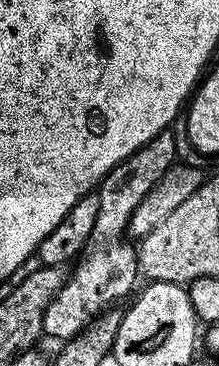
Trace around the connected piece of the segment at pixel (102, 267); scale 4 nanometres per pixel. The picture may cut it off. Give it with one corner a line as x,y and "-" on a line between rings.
166,129
131,157
115,165
111,173
101,180
96,192
99,197
99,218
95,221
87,250
74,264
74,271
66,278
63,289
52,298
44,311
41,325
46,336
50,335
56,341
74,339
102,311
117,305
129,290
132,292
138,286
139,268
134,244
121,243
121,238
126,238
131,213
135,213
139,201
151,193
159,177
163,177
163,173
167,173
167,169
174,167
177,162
175,135
172,130

